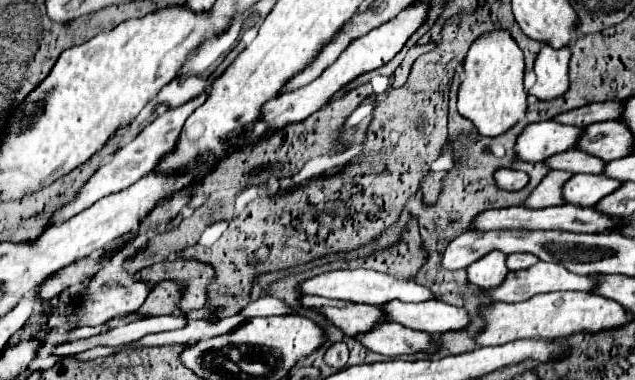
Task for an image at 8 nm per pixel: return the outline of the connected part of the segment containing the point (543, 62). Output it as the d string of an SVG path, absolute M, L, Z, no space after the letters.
M542 42L542 48L534 62L536 82L530 88L530 94L540 100L562 96L568 90L568 60L570 46L556 50L548 42Z

